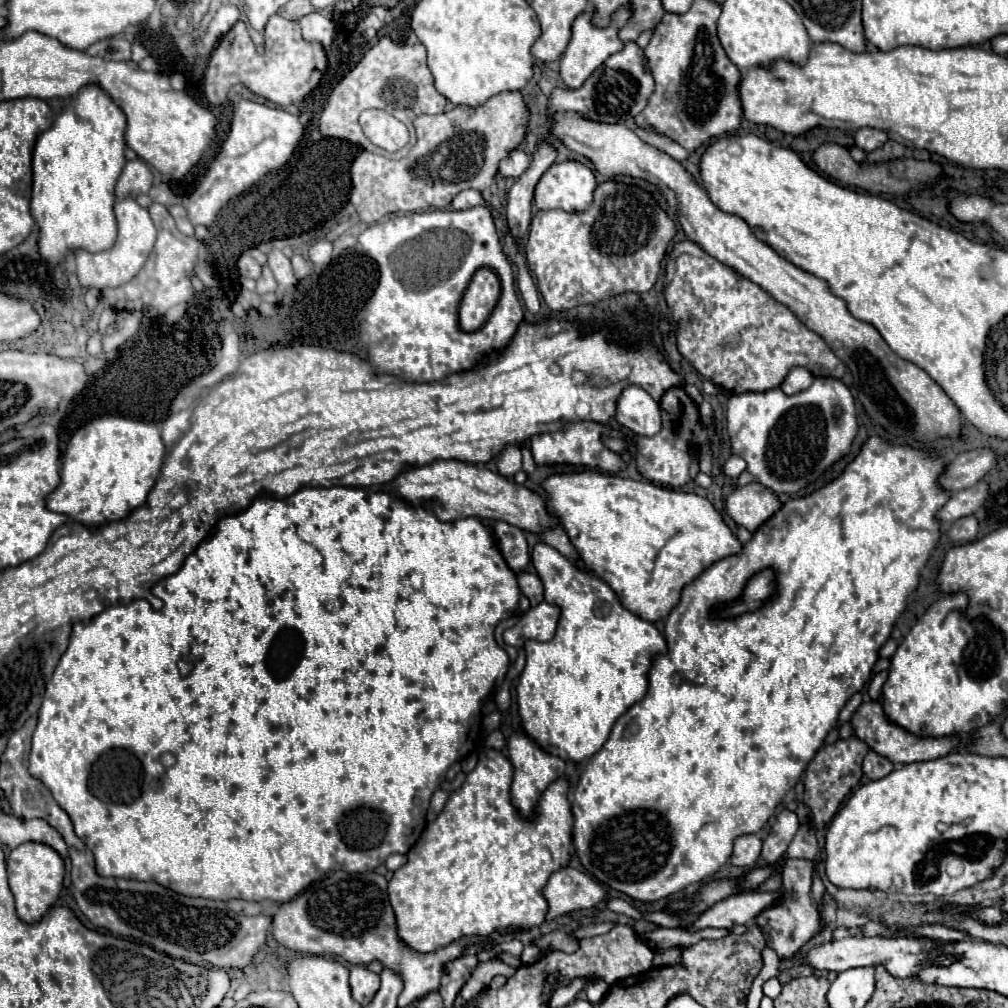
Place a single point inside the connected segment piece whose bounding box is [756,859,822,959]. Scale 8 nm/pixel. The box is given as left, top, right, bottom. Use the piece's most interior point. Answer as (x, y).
(793, 921)

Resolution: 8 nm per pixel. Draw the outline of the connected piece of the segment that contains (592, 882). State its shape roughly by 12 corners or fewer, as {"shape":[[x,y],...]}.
{"shape":[[564,867],[542,893],[546,922],[594,909],[608,891],[590,873]]}

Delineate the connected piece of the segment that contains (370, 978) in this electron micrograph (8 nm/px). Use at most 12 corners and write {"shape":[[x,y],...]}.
{"shape":[[366,965],[350,967],[352,997],[366,1005],[378,991],[378,975]]}

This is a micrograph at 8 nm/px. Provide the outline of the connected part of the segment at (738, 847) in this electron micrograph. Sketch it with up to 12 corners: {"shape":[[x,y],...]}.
{"shape":[[758,835],[734,841],[732,865],[752,867],[760,857]]}

